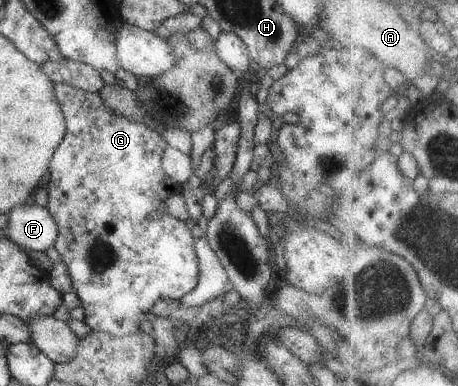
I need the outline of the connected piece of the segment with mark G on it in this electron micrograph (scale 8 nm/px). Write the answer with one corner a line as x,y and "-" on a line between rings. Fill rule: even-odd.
55,84
55,99
63,113
66,131
65,137
61,144
55,149
53,157
48,168
49,184
47,190
49,193
49,203
47,203
47,211
51,213
51,217
57,223
57,241
55,241
55,249
61,255
62,262
67,266
71,281
73,281
73,291
79,299
80,306
85,310
85,323
95,332
109,333
121,337
121,335
129,335
129,333
137,333
140,331
140,321
146,319
145,315
151,312
157,301
174,299
179,300
181,297
188,295
198,285
199,263
195,251
195,239
191,229
187,227
184,221
175,218
175,215
167,215
167,207
165,207
165,199
169,195
180,192
183,187
175,185
174,182
164,173
162,165
162,157
168,144
163,137
156,131
152,130
149,125
145,125
139,121
131,121
127,117
121,117
117,113
113,113
111,109
105,107
103,99
99,93
85,92
64,84

